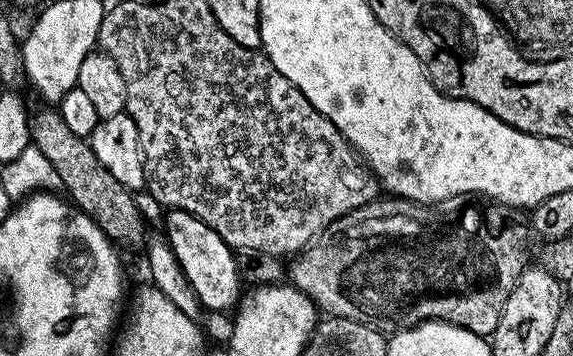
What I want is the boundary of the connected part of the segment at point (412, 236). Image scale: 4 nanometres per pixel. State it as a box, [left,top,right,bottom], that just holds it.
[289,195,529,338]

